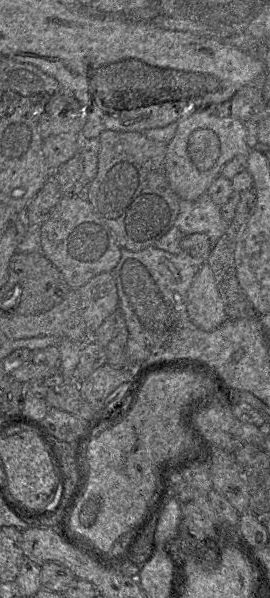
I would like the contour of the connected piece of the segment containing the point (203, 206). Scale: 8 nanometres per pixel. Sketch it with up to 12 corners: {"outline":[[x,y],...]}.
{"outline":[[208,193],[180,200],[174,226],[215,244],[229,223]]}

